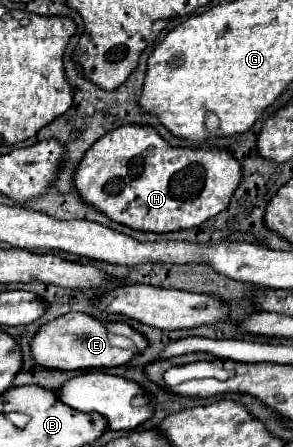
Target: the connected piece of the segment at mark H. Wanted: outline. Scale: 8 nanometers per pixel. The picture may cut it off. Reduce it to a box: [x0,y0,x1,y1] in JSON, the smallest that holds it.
[73,125,241,231]

